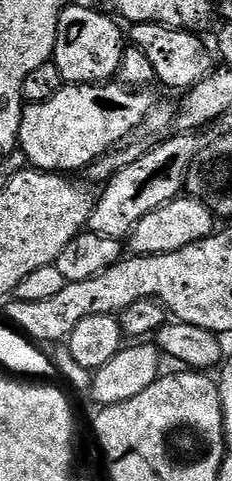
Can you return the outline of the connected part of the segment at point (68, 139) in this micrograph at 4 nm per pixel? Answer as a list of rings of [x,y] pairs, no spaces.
[[[100,83],[98,85],[68,85],[64,84],[53,99],[45,103],[27,105],[23,111],[21,127],[19,128],[19,144],[17,148],[22,151],[28,166],[32,169],[44,169],[47,173],[61,173],[75,175],[78,171],[86,170],[101,155],[111,149],[122,146],[127,137],[151,113],[155,101],[150,92],[129,89],[118,83]]]

